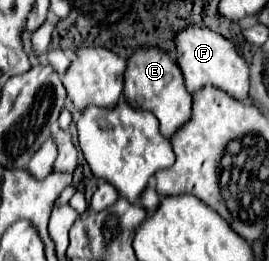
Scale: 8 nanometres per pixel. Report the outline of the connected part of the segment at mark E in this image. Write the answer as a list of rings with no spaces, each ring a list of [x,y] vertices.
[[[139,48],[131,54],[127,60],[125,68],[125,88],[123,88],[123,98],[127,100],[129,94],[129,104],[135,108],[145,108],[155,114],[159,120],[159,130],[165,138],[169,138],[177,128],[183,126],[185,120],[189,120],[191,114],[191,94],[185,90],[183,76],[175,60],[161,48]]]

